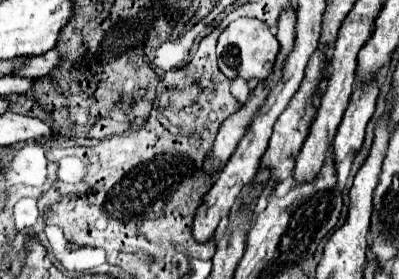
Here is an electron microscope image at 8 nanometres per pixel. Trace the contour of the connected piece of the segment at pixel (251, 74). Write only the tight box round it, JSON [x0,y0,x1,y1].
[216,18,280,80]

